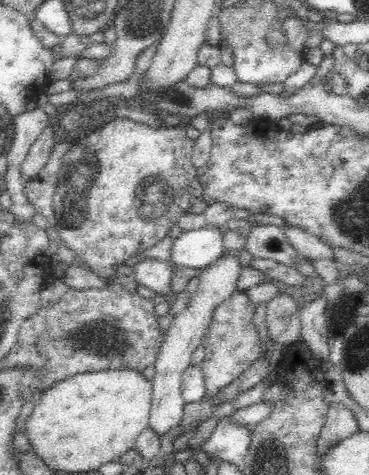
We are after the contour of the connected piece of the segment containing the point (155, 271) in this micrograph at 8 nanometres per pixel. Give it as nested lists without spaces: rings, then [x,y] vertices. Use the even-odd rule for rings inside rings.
[[[143,258],[134,265],[131,275],[138,285],[143,285],[155,291],[157,295],[165,297],[164,300],[167,300],[169,307],[175,303],[177,294],[169,288],[173,272],[167,262],[156,258]]]

